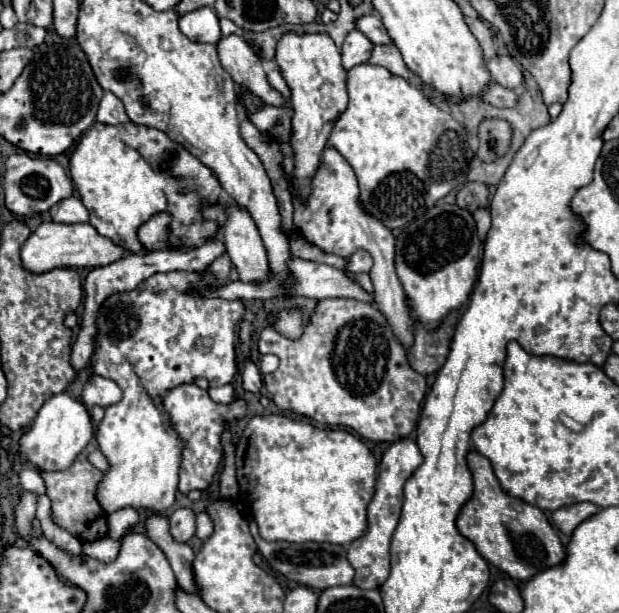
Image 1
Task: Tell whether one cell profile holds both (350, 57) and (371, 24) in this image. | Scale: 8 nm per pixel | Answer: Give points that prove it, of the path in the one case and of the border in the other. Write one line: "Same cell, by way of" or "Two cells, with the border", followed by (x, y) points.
Two cells, with the border (355, 28), (358, 31), (361, 31), (374, 44)

